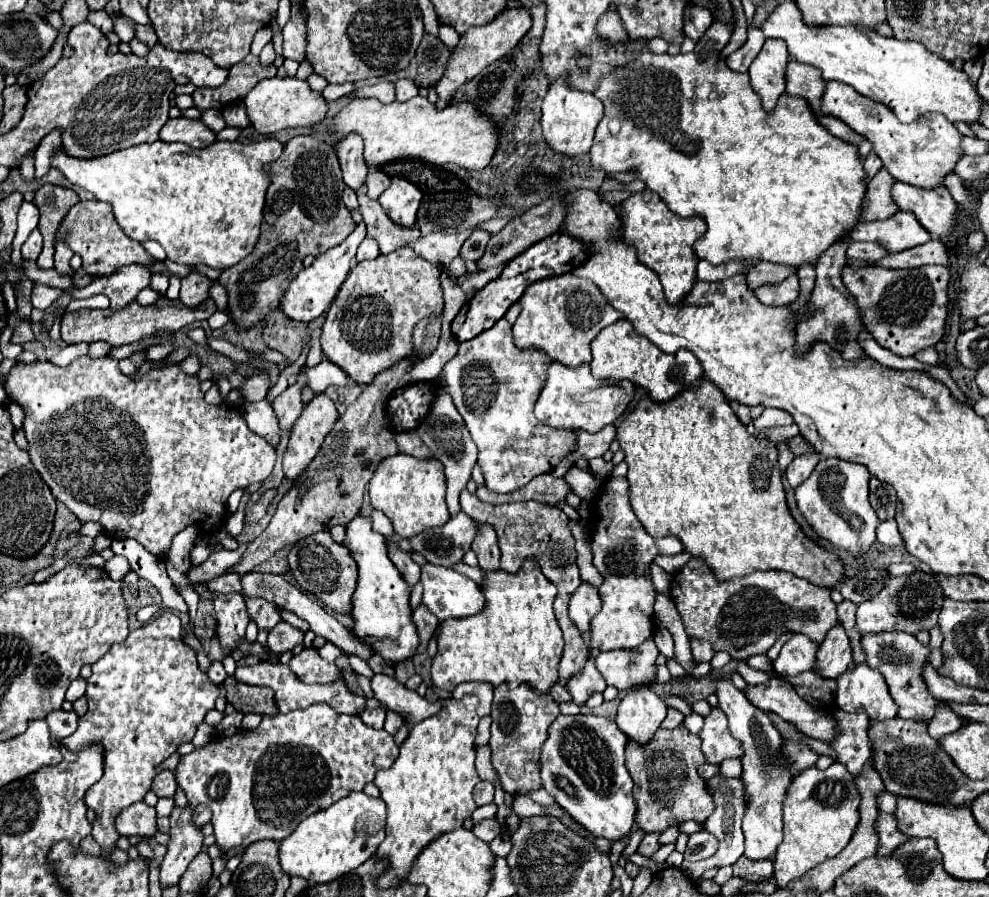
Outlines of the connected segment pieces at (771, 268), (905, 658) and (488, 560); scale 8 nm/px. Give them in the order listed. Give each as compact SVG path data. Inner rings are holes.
M760 261L760 263L754 263L746 273L748 273L748 281L752 289L758 289L764 283L782 283L788 275L796 273L796 267Z
M900 631L866 633L866 635L862 635L860 645L862 645L862 651L866 653L866 663L884 675L890 695L892 695L894 703L898 705L898 717L930 721L938 699L934 699L928 693L928 689L920 677L920 665L924 665L924 661L928 659L930 649L926 645L920 645L920 641L916 641L914 635L900 633Z
M476 523L478 533L472 541L472 549L478 555L478 565L482 571L494 571L500 567L500 549L496 531L488 523Z

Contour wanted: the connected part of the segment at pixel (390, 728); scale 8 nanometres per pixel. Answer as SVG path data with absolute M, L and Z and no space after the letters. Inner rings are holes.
M387 710L384 729L390 733L390 735L395 735L395 733L404 723L405 719L399 713L392 710Z

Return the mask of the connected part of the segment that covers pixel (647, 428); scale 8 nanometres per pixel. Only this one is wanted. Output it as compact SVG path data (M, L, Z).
M702 379L698 387L684 389L664 403L656 403L650 397L640 399L618 427L616 441L620 443L624 463L628 465L626 479L630 483L632 509L652 537L680 537L684 551L704 557L722 581L748 575L756 569L778 569L820 587L838 585L842 577L840 559L836 553L824 551L810 541L786 507L776 443L750 435L730 407L730 401L718 393L716 385Z

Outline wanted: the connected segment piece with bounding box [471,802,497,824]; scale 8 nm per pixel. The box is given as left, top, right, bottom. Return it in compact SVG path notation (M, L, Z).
M494 802L478 807L476 810L472 813L472 820L473 823L476 824L480 822L482 819L486 818L493 818L496 816L497 813L497 806Z

